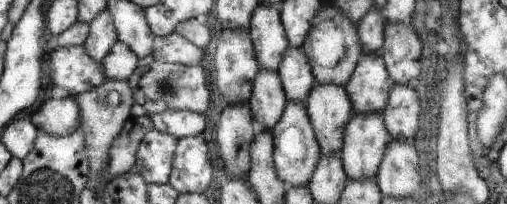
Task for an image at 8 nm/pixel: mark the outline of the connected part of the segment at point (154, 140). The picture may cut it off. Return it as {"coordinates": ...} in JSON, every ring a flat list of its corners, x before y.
{"coordinates":[[153,128,141,142,137,162,130,172,141,174,148,184,169,184,177,141,173,135]]}

